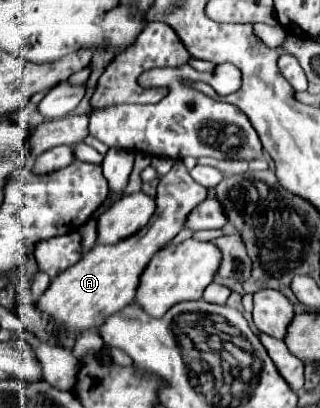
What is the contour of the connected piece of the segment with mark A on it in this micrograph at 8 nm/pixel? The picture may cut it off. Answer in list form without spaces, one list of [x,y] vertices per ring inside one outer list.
[[[175,160],[173,168],[169,174],[161,176],[159,186],[157,186],[157,208],[155,214],[151,216],[149,224],[139,230],[137,234],[129,236],[127,240],[121,240],[113,246],[105,244],[95,244],[79,264],[73,264],[63,272],[61,276],[53,278],[53,284],[47,288],[47,292],[37,300],[39,308],[57,320],[59,324],[63,322],[67,332],[61,336],[61,342],[71,350],[77,332],[81,330],[91,330],[99,326],[107,316],[113,312],[119,312],[131,300],[135,298],[135,292],[139,288],[139,278],[143,270],[147,268],[149,260],[153,258],[155,252],[165,248],[185,226],[189,212],[199,206],[207,198],[207,188],[197,184],[185,164],[181,160]]]

